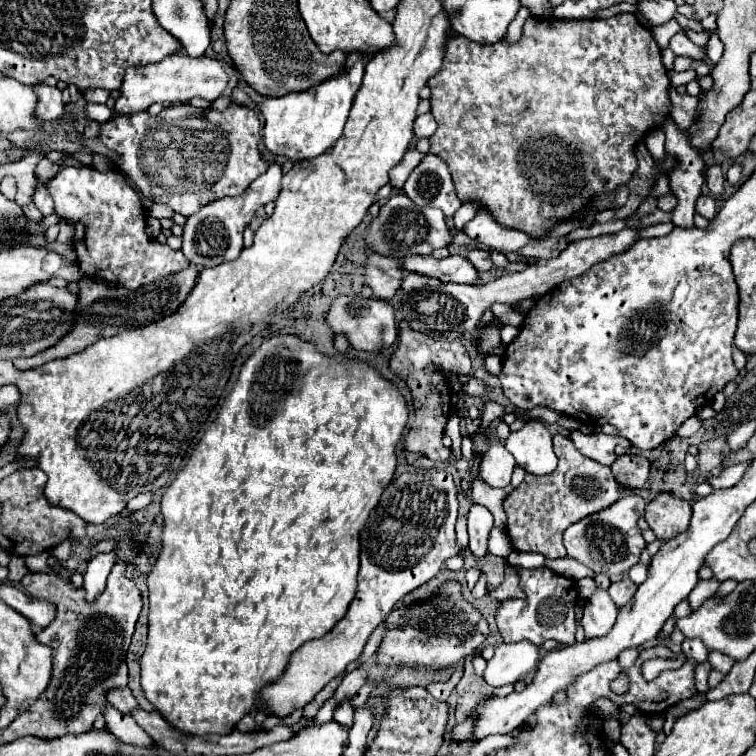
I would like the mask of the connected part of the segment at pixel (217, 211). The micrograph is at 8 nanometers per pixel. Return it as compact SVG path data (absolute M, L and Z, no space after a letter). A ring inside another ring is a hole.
M239 195L239 197L223 197L219 201L209 203L201 211L193 213L187 219L185 231L183 231L181 249L185 257L191 263L203 265L203 267L213 267L213 265L221 265L225 261L237 259L239 253L243 251L243 229L245 225L249 225L255 211L257 207L245 195Z

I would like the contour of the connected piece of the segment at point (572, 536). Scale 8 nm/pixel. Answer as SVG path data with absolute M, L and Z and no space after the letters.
M625 493L611 507L577 521L573 527L569 527L563 533L563 543L565 543L567 555L577 559L579 563L587 565L595 573L607 573L607 575L627 573L639 561L643 547L645 547L645 539L637 525L637 521L643 517L643 513L645 513L643 497Z

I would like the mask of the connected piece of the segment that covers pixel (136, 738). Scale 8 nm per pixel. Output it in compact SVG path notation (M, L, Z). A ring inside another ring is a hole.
M107 705L107 709L103 711L105 719L107 719L107 727L111 733L115 733L123 743L131 743L131 745L143 745L143 747L151 747L153 739L133 721L133 717L129 715L121 715L119 711L115 711L111 705Z

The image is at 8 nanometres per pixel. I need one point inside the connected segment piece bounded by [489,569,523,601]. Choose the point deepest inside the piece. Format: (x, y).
(510, 587)

